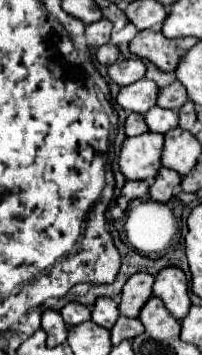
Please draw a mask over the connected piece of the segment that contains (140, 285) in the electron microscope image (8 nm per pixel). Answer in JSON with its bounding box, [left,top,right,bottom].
[119,272,155,318]

